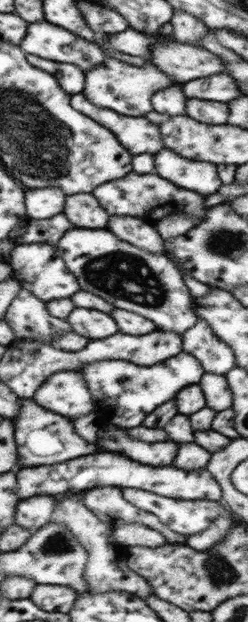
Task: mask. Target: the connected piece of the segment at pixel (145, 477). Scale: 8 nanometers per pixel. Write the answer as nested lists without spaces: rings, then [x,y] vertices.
[[[97,450],[97,454],[73,458],[67,462],[61,462],[61,464],[23,468],[16,472],[16,476],[16,487],[20,500],[38,494],[48,494],[49,496],[78,494],[83,490],[115,486],[141,488],[141,490],[149,490],[149,492],[155,492],[155,494],[167,498],[181,500],[204,501],[207,499],[220,502],[223,498],[222,488],[207,469],[201,470],[201,472],[185,472],[185,470],[177,470],[173,466],[155,468],[155,466],[145,466],[145,464],[133,462],[133,460],[113,454],[113,452],[99,452],[99,450]]]

